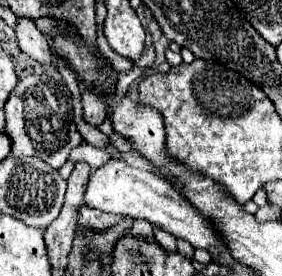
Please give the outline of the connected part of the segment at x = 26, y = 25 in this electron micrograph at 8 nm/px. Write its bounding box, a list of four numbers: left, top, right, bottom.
[16,16,52,64]

